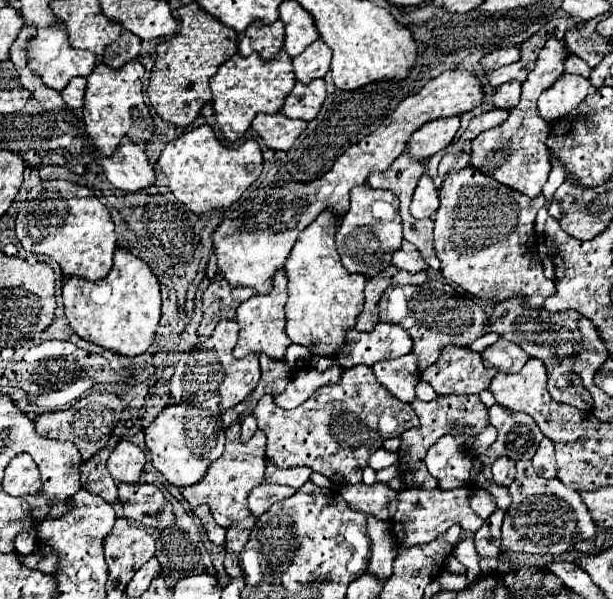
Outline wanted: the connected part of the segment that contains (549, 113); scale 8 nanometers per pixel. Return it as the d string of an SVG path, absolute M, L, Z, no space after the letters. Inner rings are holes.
M563 73L550 88L540 94L538 114L546 122L552 122L554 118L566 116L590 94L596 94L596 88L586 78Z

